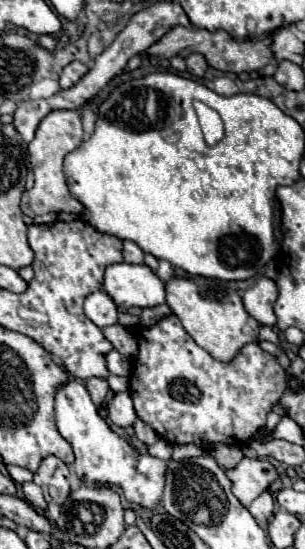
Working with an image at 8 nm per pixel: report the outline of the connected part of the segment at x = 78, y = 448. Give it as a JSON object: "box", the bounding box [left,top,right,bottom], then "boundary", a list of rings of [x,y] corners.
{"box":[55,380,167,510],"boundary":[[[71,380],[57,390],[55,412],[59,434],[73,446],[75,452],[73,470],[83,484],[91,482],[97,486],[119,486],[127,502],[143,510],[153,510],[159,504],[165,484],[167,462],[153,458],[149,454],[139,454],[127,440],[113,432],[105,418],[99,416],[99,410],[91,402],[91,396],[83,382]]]}

